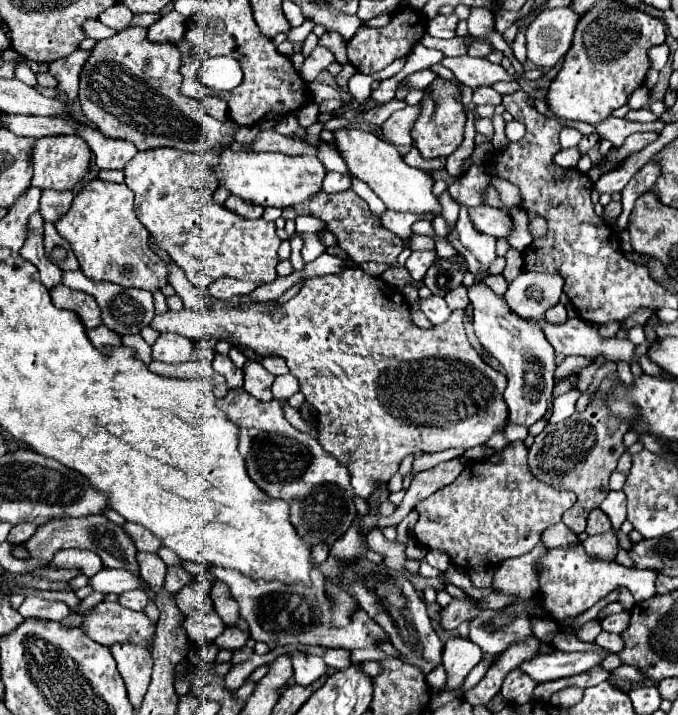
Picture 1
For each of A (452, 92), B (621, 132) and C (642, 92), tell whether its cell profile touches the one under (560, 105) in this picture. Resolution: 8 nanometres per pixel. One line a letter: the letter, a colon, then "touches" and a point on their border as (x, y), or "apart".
A: apart
B: touches (602, 121)
C: touches (633, 91)

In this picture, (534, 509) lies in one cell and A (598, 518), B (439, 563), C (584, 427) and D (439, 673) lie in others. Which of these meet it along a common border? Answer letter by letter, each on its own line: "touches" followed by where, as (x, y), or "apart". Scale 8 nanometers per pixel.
A: apart
B: touches (443, 551)
C: touches (551, 485)
D: apart

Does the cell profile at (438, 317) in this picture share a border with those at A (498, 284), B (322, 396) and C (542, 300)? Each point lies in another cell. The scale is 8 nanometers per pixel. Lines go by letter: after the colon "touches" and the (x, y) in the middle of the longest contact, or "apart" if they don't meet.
A: apart
B: touches (444, 321)
C: apart

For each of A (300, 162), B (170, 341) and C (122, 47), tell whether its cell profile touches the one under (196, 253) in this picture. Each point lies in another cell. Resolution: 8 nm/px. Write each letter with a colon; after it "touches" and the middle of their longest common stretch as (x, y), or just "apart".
A: touches (210, 172)
B: apart
C: touches (171, 147)

